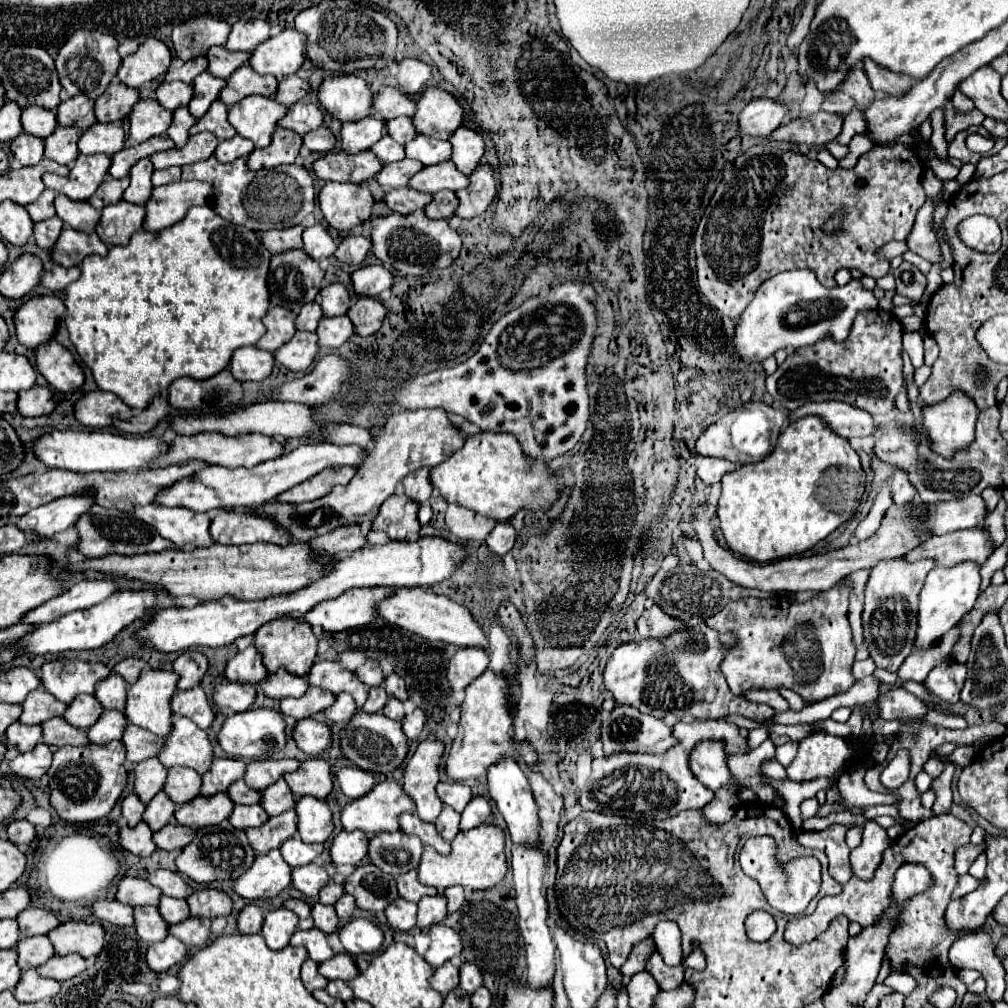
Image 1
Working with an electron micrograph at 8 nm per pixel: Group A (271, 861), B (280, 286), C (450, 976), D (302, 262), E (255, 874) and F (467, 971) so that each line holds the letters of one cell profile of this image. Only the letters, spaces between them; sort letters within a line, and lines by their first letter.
A E
B D
C
F

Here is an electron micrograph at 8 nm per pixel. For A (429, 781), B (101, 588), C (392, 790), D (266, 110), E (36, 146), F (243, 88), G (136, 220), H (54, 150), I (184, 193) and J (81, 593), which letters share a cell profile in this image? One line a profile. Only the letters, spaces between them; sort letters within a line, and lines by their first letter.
A
B J
C
D
E
F
G
H
I

